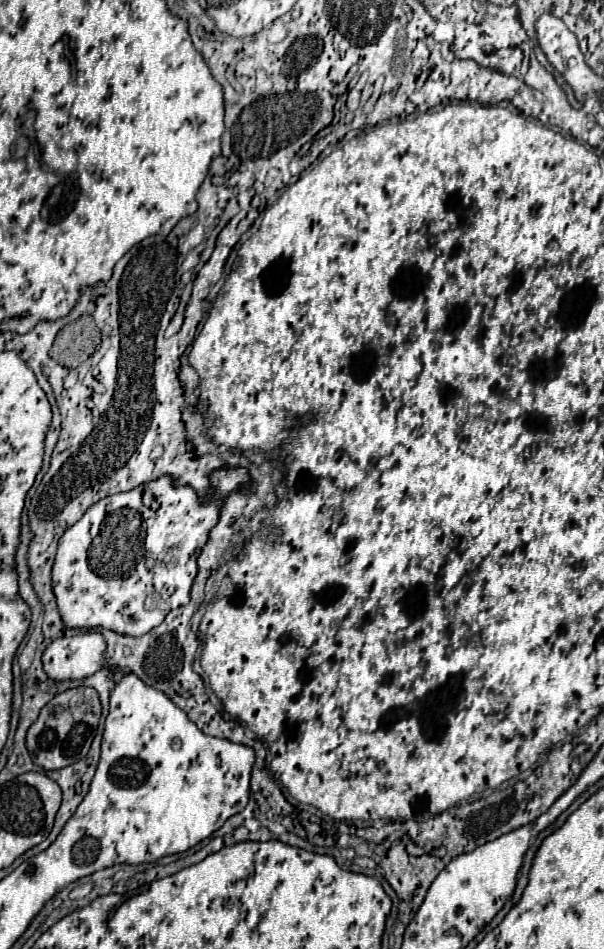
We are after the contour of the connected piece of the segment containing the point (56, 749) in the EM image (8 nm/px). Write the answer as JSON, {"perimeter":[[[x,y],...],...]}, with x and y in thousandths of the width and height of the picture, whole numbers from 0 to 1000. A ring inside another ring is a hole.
{"perimeter":[[[129,723],[119,727],[109,727],[103,731],[93,731],[70,748],[63,759],[50,765],[43,773],[43,788],[50,790],[50,797],[63,807],[73,811],[96,811],[113,805],[123,805],[126,801],[139,799],[149,790],[156,769],[162,765],[166,757],[166,738],[156,725]]]}

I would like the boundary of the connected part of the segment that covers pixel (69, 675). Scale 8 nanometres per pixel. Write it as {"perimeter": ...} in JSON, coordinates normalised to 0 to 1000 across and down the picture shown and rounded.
{"perimeter":[[[166,666],[89,674],[73,685],[70,700],[86,717],[139,717],[175,702],[175,674]]]}

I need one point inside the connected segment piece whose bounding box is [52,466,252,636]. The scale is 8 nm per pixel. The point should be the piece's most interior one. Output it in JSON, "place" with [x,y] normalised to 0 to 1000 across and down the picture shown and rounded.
{"place":[258,558]}

